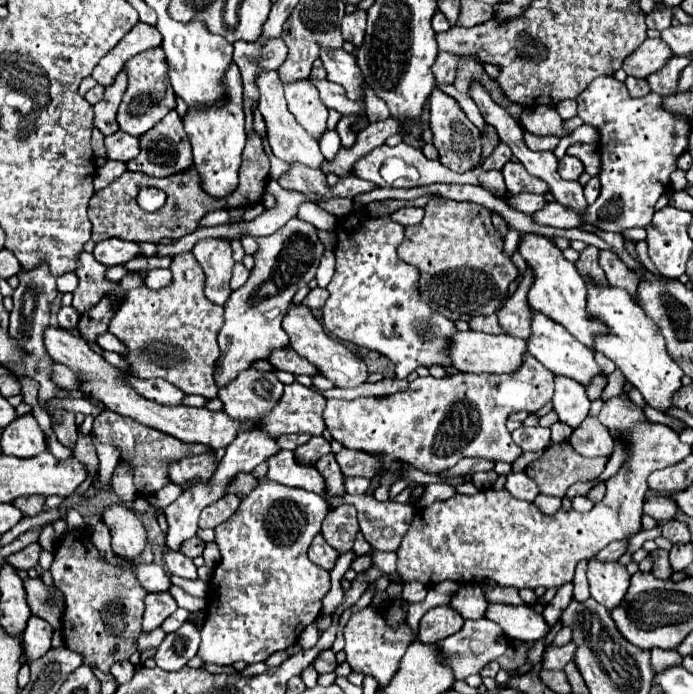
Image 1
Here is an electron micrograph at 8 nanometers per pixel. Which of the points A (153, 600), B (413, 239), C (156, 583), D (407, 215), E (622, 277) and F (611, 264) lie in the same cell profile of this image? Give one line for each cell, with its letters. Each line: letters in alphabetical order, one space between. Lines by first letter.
A
B
C
D
E F

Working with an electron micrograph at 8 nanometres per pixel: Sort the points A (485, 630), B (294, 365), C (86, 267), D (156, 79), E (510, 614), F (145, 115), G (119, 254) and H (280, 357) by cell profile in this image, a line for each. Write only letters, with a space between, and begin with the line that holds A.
A
B H
C
D F
E
G

